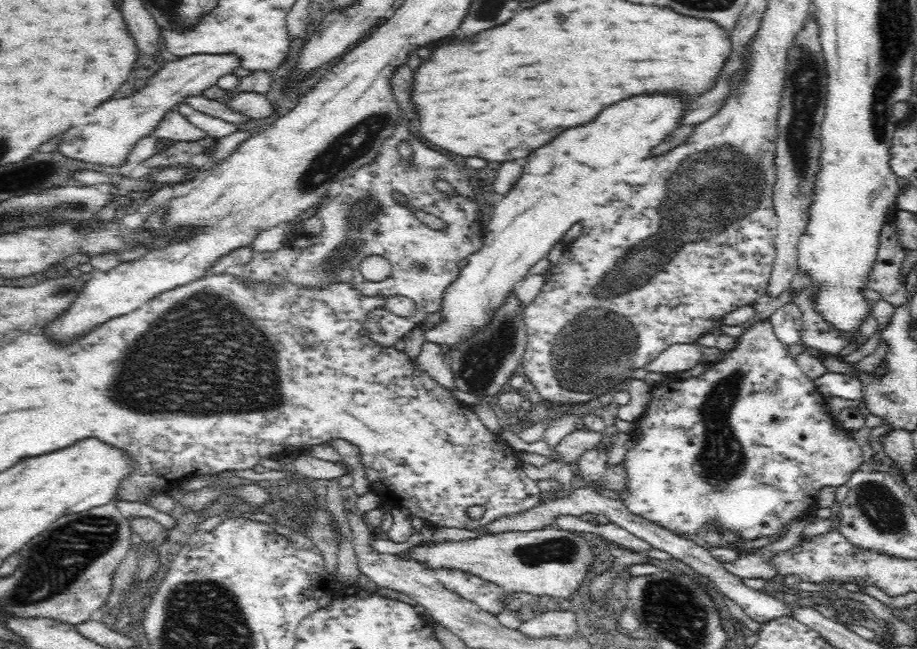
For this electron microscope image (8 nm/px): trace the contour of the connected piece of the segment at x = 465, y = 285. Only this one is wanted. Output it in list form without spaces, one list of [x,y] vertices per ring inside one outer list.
[[[674,92],[634,94],[604,106],[590,122],[566,128],[544,146],[534,148],[526,156],[520,174],[509,183],[508,190],[504,190],[504,194],[497,201],[498,204],[492,205],[492,212],[485,216],[485,223],[481,224],[480,248],[468,255],[456,280],[447,286],[440,310],[442,323],[433,329],[420,329],[425,340],[448,344],[454,342],[458,336],[462,336],[464,330],[486,322],[488,310],[502,300],[502,294],[506,294],[506,290],[512,289],[511,284],[514,280],[520,281],[526,277],[529,268],[538,260],[546,258],[551,248],[562,241],[565,233],[575,223],[588,220],[588,214],[604,214],[604,210],[598,210],[598,206],[620,204],[620,190],[632,186],[632,182],[644,182],[644,184],[650,182],[648,170],[656,170],[656,166],[648,166],[650,150],[656,144],[660,144],[674,128],[680,126],[686,108],[688,108],[686,94],[674,94]]]

